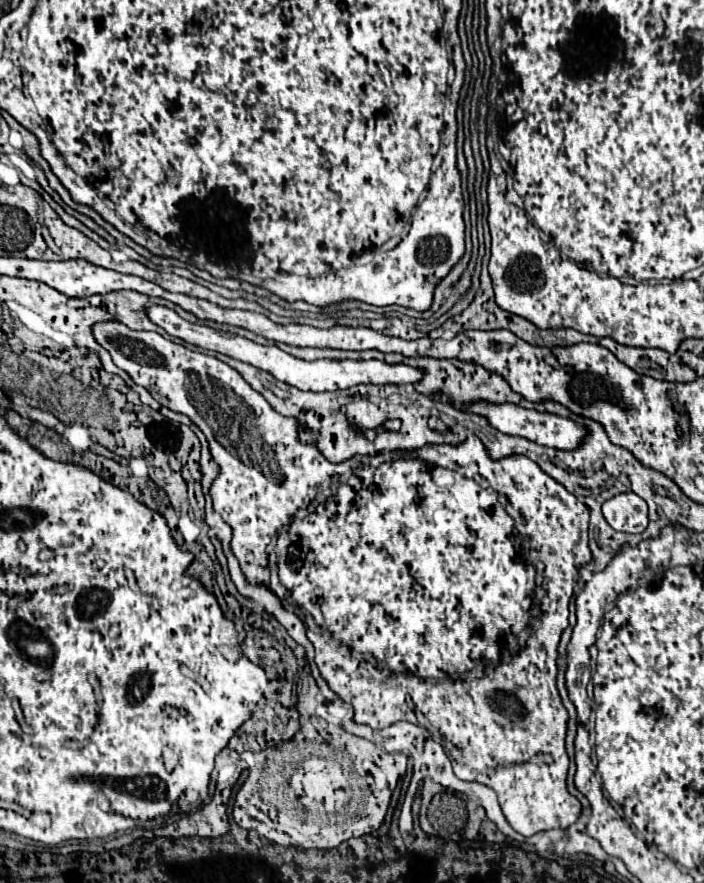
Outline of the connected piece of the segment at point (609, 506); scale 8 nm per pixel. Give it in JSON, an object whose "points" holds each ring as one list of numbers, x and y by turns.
{"points":[[633,492,617,494,603,504,603,516,611,528,619,532,643,532,649,524,647,504]]}

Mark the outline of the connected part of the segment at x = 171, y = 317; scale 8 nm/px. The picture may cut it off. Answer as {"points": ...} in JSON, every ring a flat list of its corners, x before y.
{"points":[[149,306,147,308,149,318,161,326,167,334,181,338,187,344,199,346,203,350,213,350,213,352,221,352,225,356,237,358,241,362,247,362,255,368,261,368,269,374,273,374,277,380,297,386,299,390,311,390,311,392,325,392,325,390,339,390,339,388,351,388,357,384,417,384,423,378,423,370,415,368,415,366,407,366,407,364,387,364,381,360,329,360,329,358,321,358,321,360,299,360,283,350,279,350,277,346,261,346,255,344,243,336,231,334,231,332,221,332,221,330,213,330,205,324,193,324,183,320,175,310,169,310,165,306]]}

